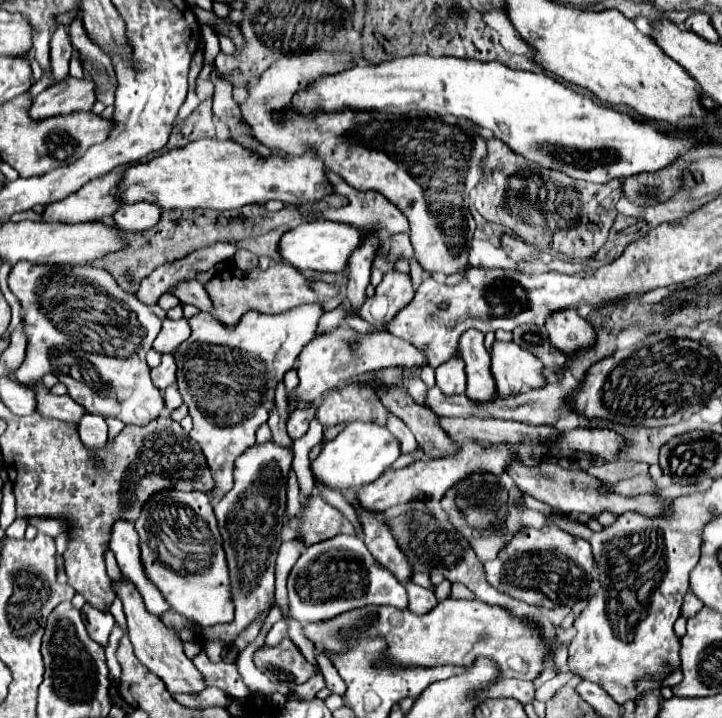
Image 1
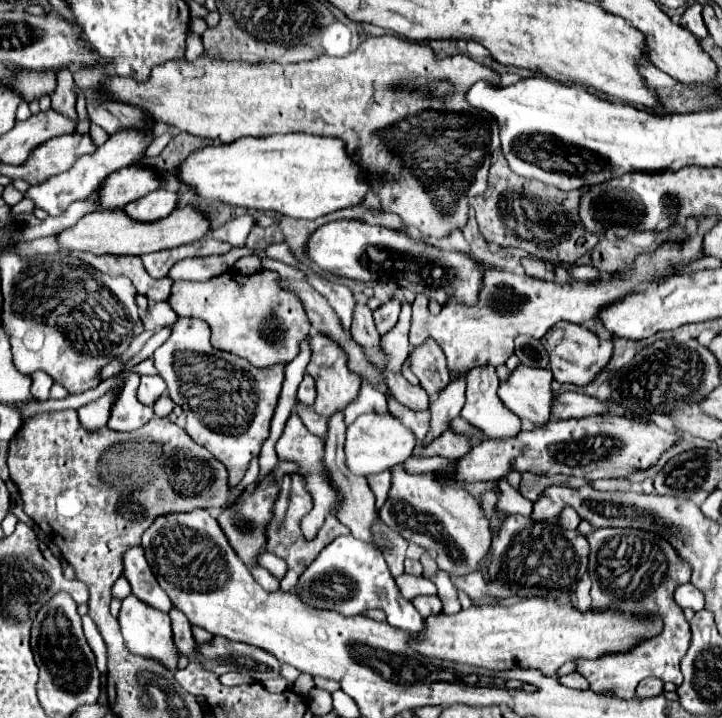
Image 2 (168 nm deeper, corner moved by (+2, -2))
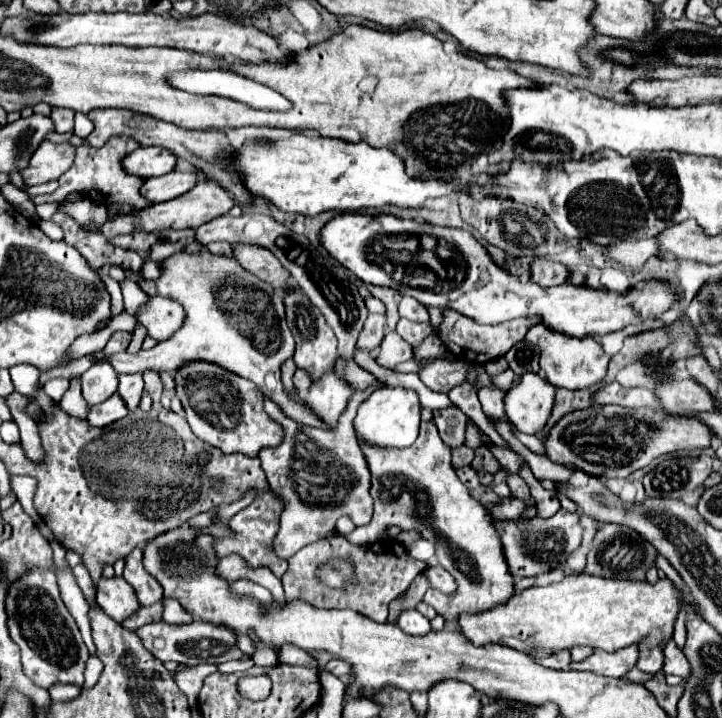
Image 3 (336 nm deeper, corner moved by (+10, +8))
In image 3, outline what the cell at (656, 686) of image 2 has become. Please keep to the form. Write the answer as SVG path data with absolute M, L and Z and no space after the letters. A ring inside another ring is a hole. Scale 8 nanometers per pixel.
M579 573L565 577L561 583L525 589L521 595L513 595L497 609L477 615L461 615L459 625L463 635L477 647L499 643L533 657L545 657L553 651L571 649L575 645L589 645L603 651L637 645L637 668L643 673L657 673L663 669L663 647L673 637L681 601L685 601L685 595L671 579L649 583Z

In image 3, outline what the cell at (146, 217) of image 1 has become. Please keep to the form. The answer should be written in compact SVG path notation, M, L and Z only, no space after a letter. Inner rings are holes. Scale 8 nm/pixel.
M171 171L161 177L147 179L141 193L153 203L163 203L187 193L193 185L197 185L197 181L199 175L195 171Z

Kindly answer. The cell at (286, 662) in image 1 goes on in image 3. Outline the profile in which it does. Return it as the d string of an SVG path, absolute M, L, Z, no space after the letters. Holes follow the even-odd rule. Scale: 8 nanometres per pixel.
M165 621L147 623L135 629L145 649L151 651L161 661L177 661L179 665L199 665L199 663L225 663L231 659L241 659L243 653L235 645L235 635L229 629L221 629L219 625L205 625L205 621L191 621L185 625L169 625Z

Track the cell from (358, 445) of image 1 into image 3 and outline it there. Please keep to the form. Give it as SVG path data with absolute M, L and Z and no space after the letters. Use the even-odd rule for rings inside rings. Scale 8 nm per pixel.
M381 387L361 403L355 417L355 433L363 441L379 447L409 447L419 433L421 423L421 403L413 389L405 387Z

